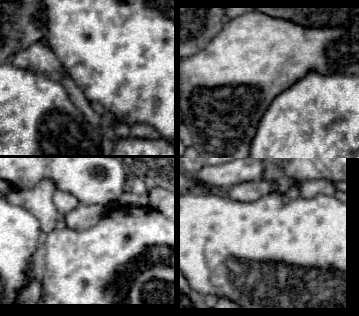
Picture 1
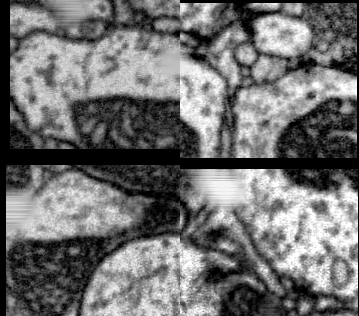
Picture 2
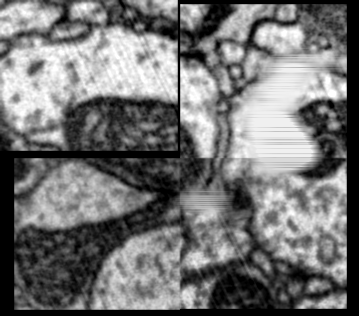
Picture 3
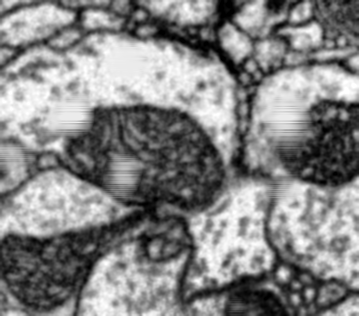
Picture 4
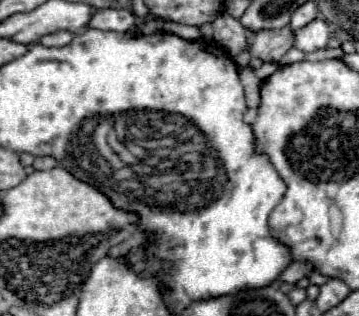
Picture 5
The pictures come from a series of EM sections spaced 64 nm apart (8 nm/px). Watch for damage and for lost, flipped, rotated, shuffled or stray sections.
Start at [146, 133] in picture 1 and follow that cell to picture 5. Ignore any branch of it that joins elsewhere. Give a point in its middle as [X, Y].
[335, 291]

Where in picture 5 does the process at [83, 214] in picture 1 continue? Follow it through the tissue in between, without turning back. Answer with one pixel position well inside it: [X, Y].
[269, 45]

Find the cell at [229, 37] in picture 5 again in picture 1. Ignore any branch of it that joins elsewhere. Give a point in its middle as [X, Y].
[65, 202]

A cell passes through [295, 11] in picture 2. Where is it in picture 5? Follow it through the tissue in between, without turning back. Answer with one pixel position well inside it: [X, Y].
[306, 14]

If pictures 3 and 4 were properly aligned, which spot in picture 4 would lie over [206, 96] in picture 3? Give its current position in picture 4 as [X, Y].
[218, 92]

